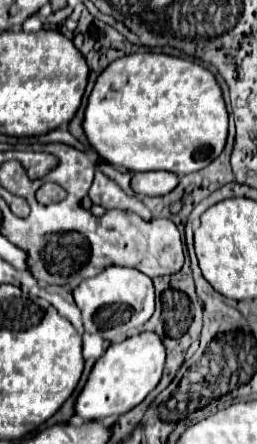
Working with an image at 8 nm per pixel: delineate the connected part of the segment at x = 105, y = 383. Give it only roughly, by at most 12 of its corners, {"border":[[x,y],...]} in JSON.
{"border":[[153,332],[109,346],[73,412],[101,420],[159,384],[165,346]]}

